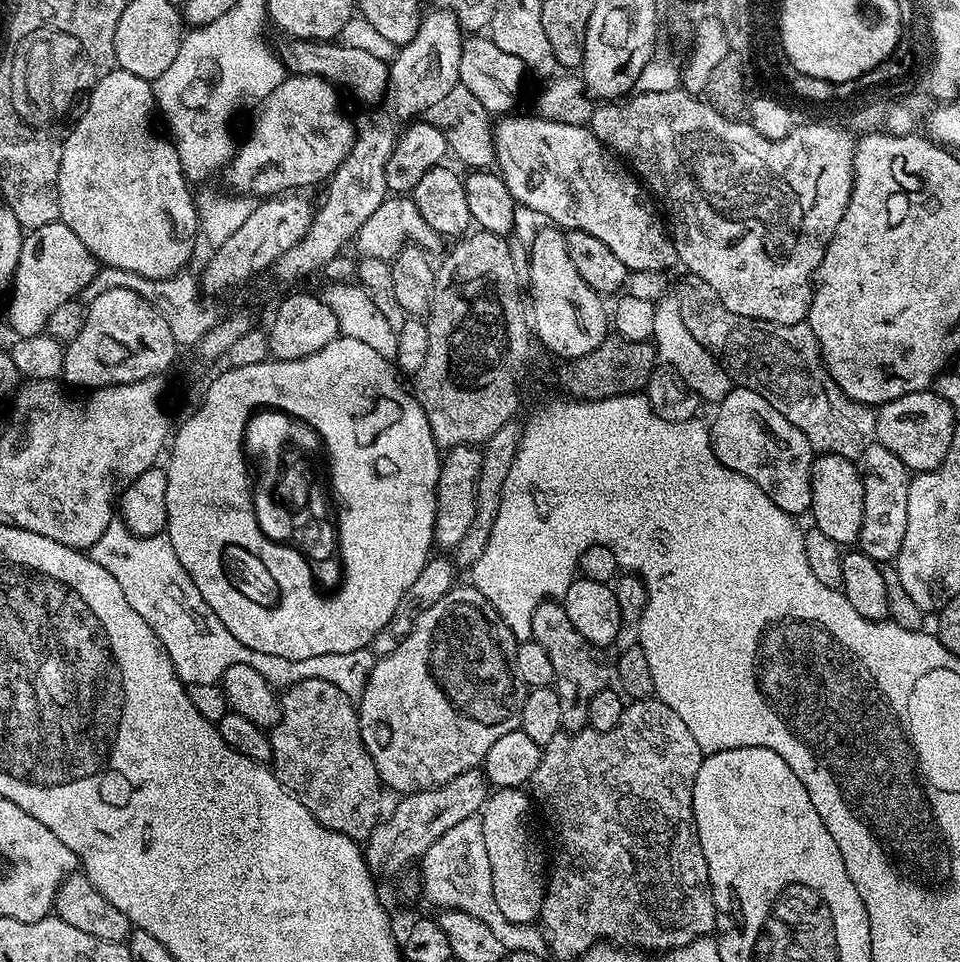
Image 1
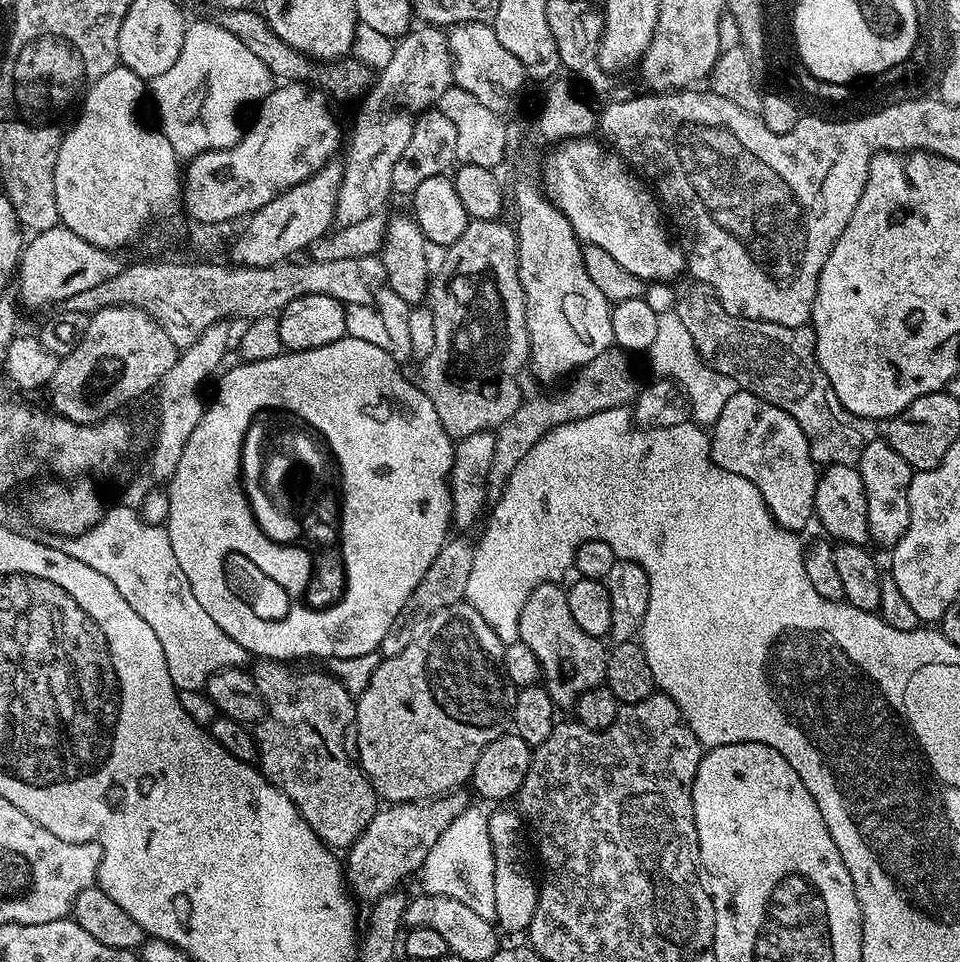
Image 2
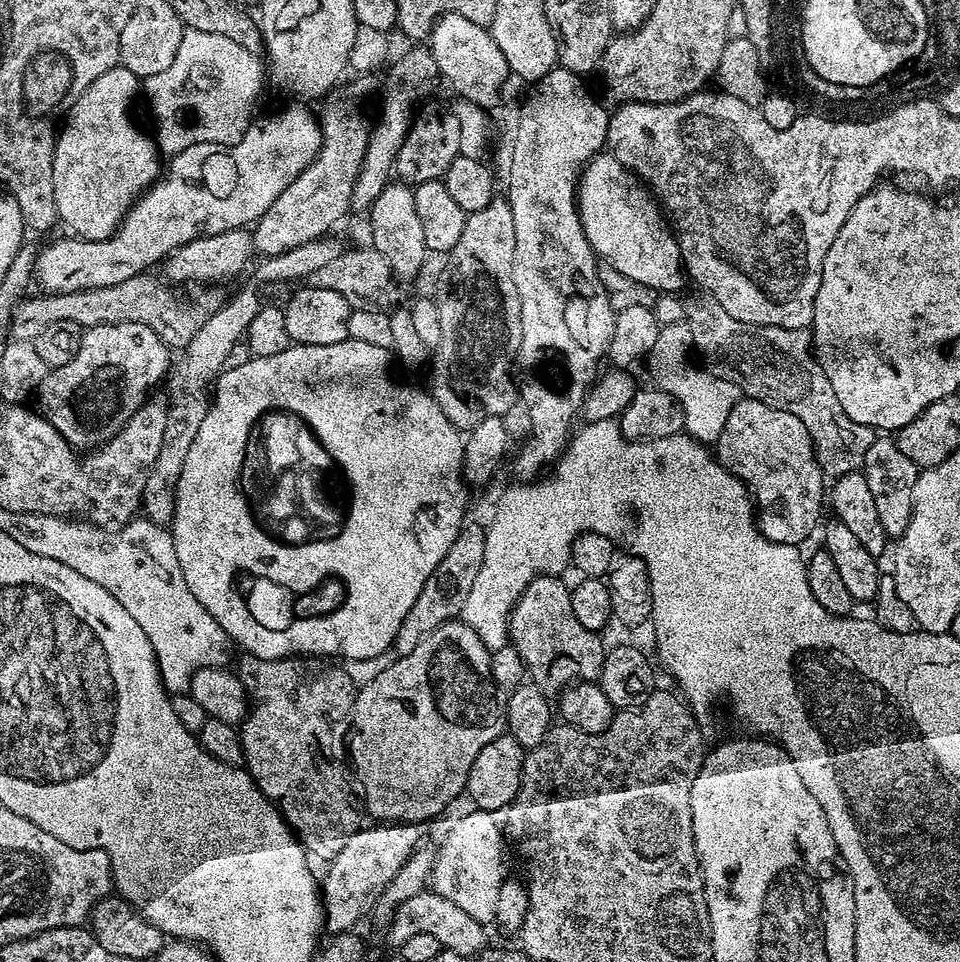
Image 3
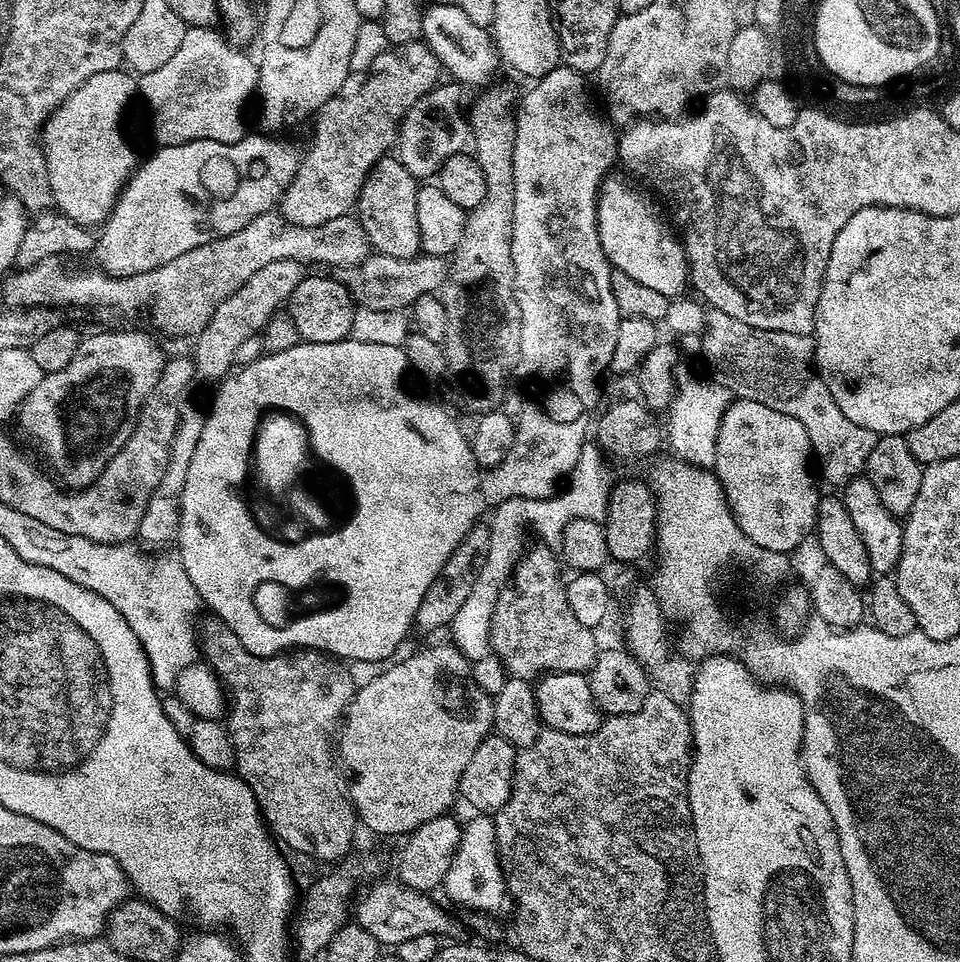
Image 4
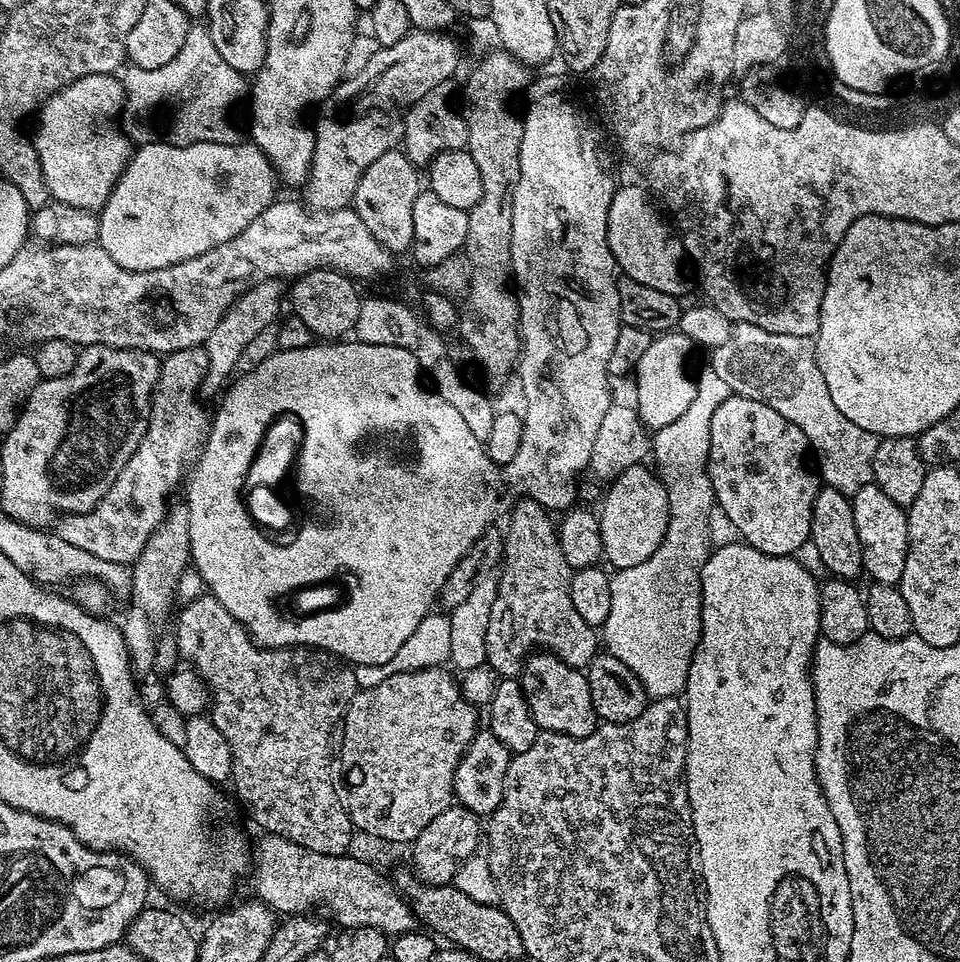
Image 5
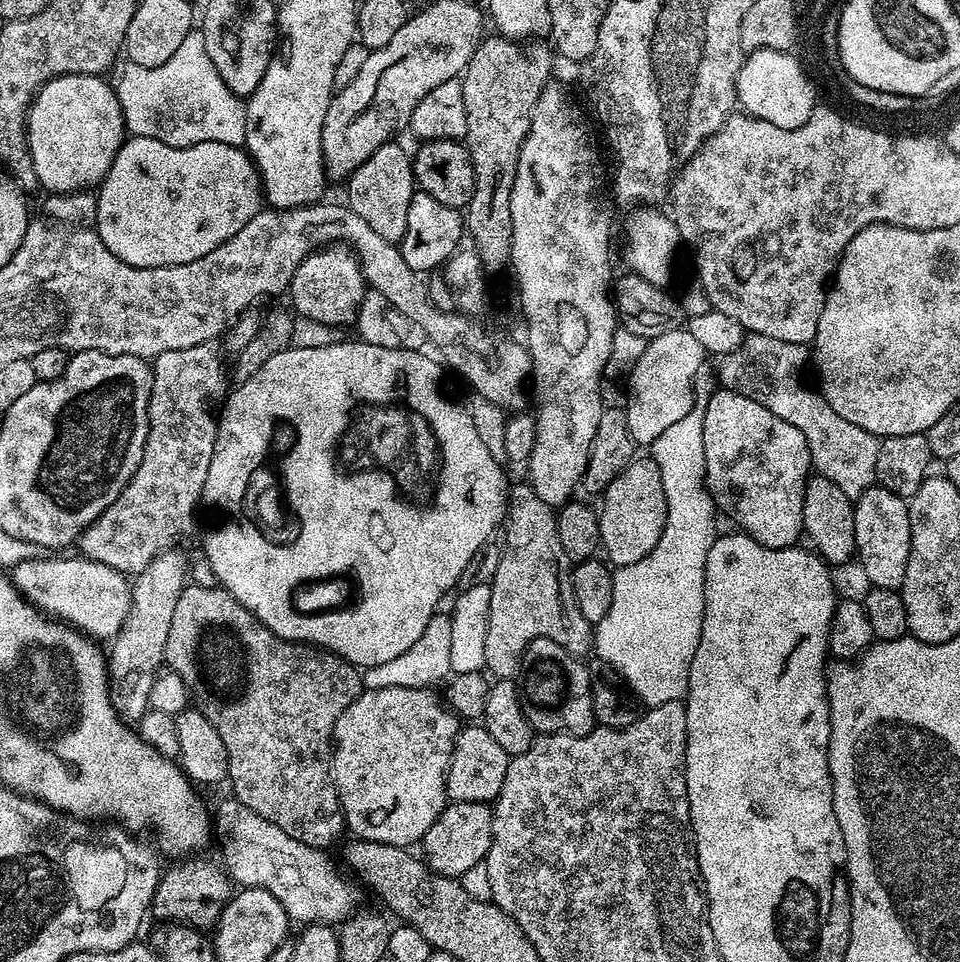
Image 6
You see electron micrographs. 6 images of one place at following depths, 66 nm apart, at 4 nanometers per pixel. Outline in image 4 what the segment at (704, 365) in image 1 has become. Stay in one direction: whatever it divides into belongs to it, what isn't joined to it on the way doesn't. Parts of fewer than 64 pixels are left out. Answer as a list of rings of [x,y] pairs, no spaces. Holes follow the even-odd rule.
[[[719,379],[688,380],[679,385],[678,393],[667,409],[666,444],[672,447],[677,457],[697,466],[708,466],[716,459],[718,426],[732,404],[734,393]]]

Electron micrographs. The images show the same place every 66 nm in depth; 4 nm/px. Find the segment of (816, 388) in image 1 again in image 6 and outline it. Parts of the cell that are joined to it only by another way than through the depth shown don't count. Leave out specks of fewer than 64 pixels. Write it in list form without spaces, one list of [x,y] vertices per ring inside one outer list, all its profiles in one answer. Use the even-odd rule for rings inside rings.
[[[748,334],[740,347],[724,354],[719,361],[719,383],[733,392],[741,392],[746,398],[755,398],[766,406],[766,410],[790,422],[790,426],[798,426],[812,455],[813,469],[830,478],[842,494],[855,498],[877,483],[876,463],[881,437],[862,430],[862,426],[854,426],[854,422],[846,422],[842,414],[834,414],[834,406],[826,402],[824,393],[813,385],[812,389],[804,384],[800,371],[807,360],[809,363],[810,352],[803,344]]]

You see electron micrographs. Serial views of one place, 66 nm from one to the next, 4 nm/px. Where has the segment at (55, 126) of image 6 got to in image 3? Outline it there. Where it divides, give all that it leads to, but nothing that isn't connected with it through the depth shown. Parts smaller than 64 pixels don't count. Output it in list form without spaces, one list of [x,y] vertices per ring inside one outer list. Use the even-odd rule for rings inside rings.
[[[117,66],[106,70],[106,74],[102,74],[102,78],[94,78],[94,82],[90,82],[90,86],[86,86],[86,90],[74,102],[74,106],[69,108],[66,113],[66,119],[63,121],[62,127],[59,129],[56,138],[56,149],[54,150],[54,202],[58,206],[58,214],[60,215],[59,223],[65,224],[69,228],[69,233],[75,234],[81,240],[105,240],[107,236],[116,233],[116,227],[120,221],[124,219],[128,209],[140,199],[141,195],[148,191],[162,175],[162,153],[153,137],[148,136],[144,132],[139,132],[132,125],[132,120],[128,117],[128,111],[132,108],[132,99],[135,98],[136,92],[141,91],[141,81],[134,75],[130,74],[130,70],[126,70],[122,66]]]

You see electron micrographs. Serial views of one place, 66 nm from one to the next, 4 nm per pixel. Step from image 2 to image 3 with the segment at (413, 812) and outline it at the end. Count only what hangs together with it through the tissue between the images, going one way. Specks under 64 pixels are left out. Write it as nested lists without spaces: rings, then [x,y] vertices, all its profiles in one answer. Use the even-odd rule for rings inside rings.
[[[376,822],[368,826],[361,826],[351,838],[346,841],[346,846],[338,850],[334,859],[327,861],[328,873],[322,876],[322,903],[324,905],[324,928],[329,933],[351,932],[357,926],[356,923],[365,915],[371,913],[373,906],[378,902],[382,890],[390,886],[394,874],[406,866],[406,858],[414,854],[416,849],[421,847],[420,828],[416,826],[405,826],[399,822]]]

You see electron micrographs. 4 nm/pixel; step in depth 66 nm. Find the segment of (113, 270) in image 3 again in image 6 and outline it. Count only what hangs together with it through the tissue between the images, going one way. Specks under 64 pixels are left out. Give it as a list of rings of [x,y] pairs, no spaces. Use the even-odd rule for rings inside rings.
[[[132,136],[125,139],[110,170],[95,193],[102,214],[102,235],[106,250],[122,262],[139,268],[165,268],[206,258],[222,242],[234,238],[254,214],[262,211],[260,171],[243,147],[222,142],[202,142],[179,148],[166,146],[158,138]]]

